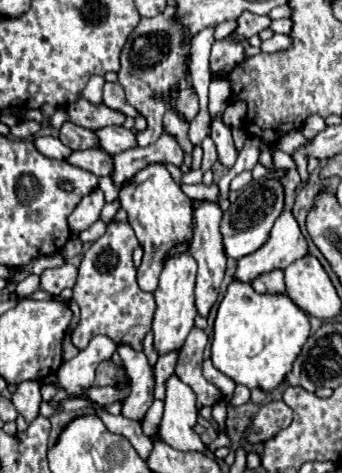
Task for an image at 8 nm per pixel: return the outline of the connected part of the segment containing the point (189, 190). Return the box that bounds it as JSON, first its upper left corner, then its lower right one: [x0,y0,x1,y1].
[182,185,208,199]

